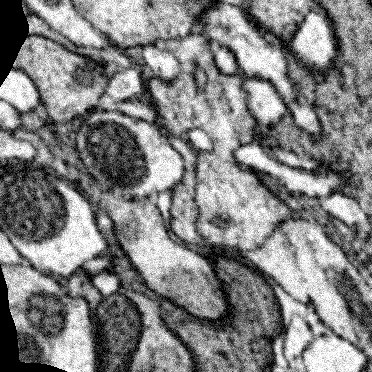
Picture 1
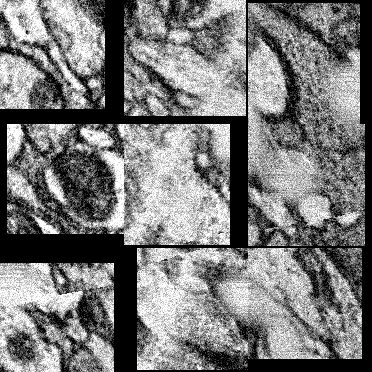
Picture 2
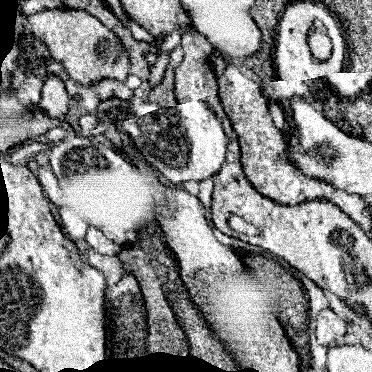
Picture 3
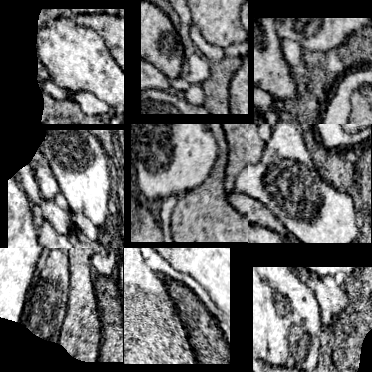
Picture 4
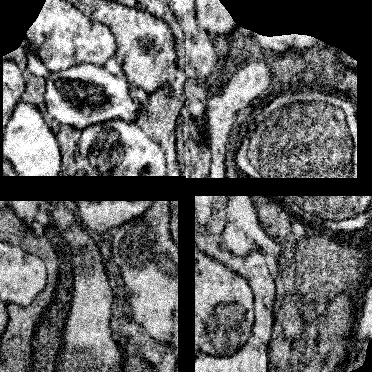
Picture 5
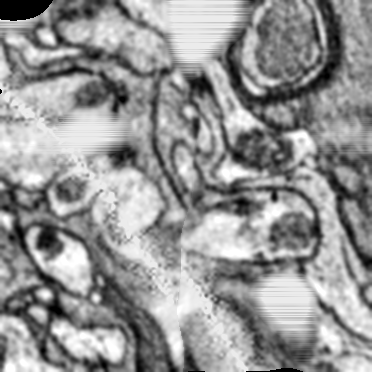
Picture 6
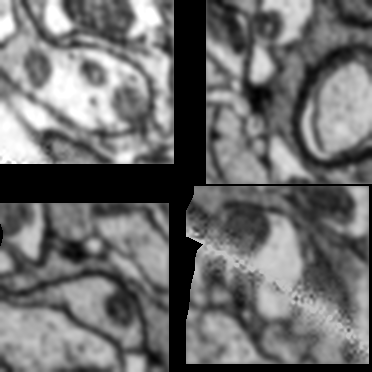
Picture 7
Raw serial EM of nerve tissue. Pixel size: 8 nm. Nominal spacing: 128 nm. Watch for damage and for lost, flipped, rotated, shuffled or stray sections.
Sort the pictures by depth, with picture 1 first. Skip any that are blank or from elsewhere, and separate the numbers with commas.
1, 2, 3, 4, 7, 6, 5

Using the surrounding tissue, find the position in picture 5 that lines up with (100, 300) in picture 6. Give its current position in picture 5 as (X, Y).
(32, 232)

